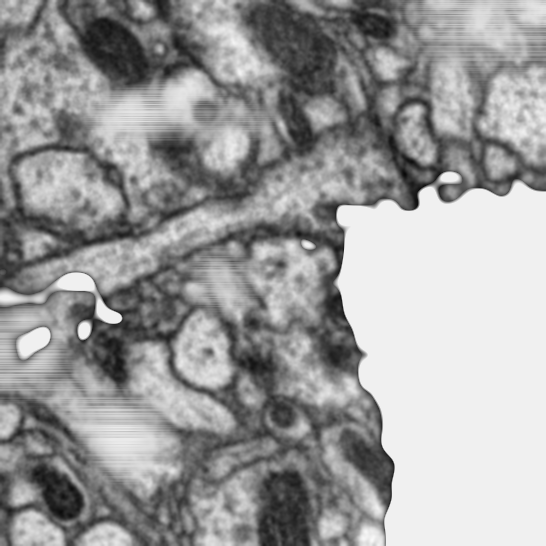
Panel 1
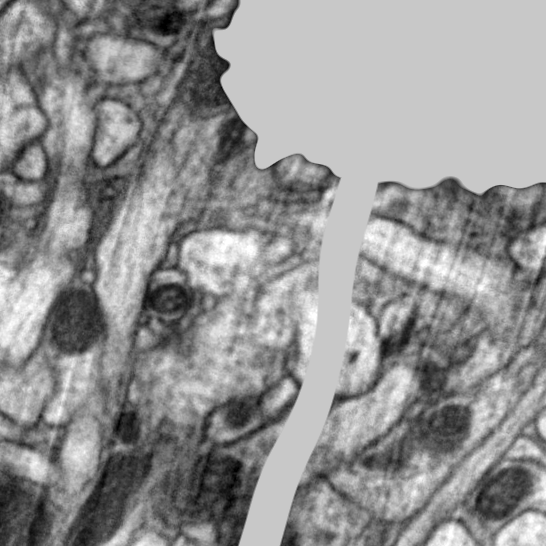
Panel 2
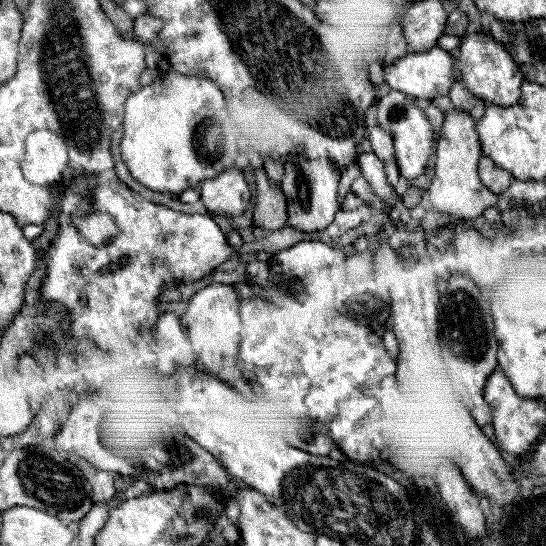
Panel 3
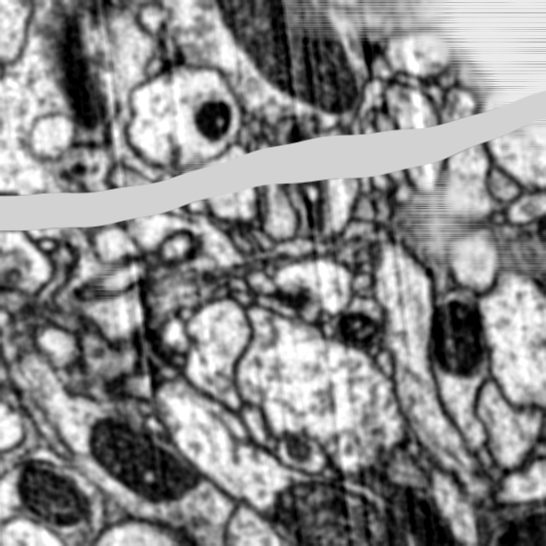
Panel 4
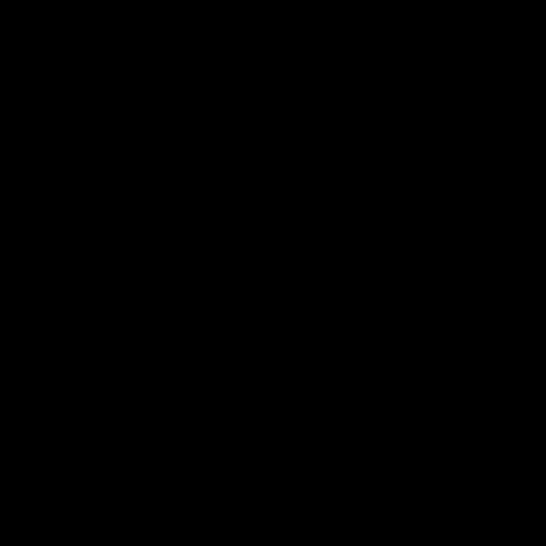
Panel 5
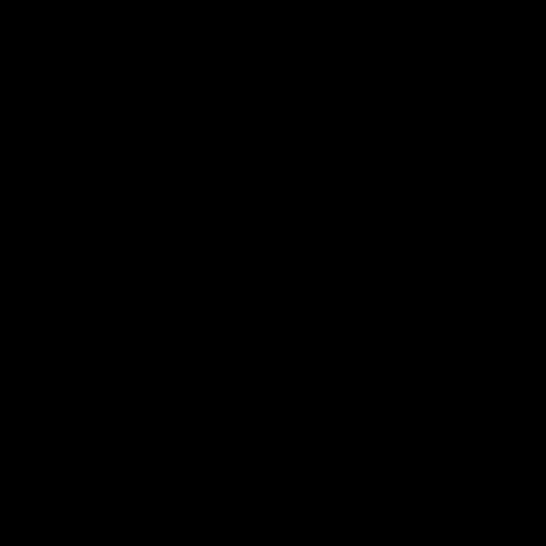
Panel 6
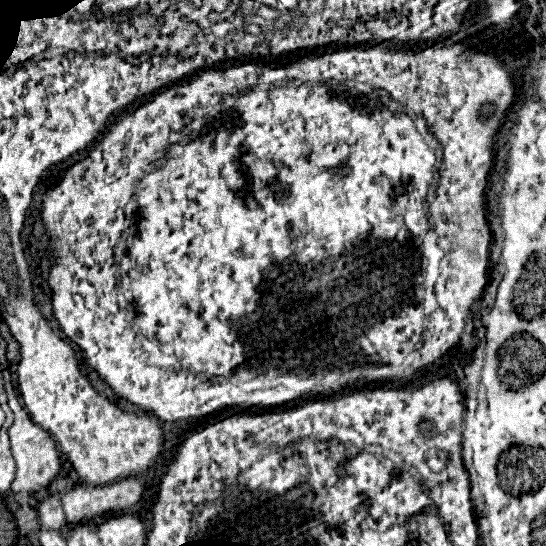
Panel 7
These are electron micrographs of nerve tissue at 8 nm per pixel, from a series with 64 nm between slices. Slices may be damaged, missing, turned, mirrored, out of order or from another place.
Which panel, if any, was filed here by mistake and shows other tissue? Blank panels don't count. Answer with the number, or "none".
7

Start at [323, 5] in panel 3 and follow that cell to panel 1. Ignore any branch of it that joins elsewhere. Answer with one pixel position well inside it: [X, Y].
[302, 4]

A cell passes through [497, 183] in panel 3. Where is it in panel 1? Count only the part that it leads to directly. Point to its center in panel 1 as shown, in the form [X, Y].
[499, 164]

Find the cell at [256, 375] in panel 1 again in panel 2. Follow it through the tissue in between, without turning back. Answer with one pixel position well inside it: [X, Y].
[286, 391]

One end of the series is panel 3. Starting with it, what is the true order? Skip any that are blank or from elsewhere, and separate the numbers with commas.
3, 4, 2, 1

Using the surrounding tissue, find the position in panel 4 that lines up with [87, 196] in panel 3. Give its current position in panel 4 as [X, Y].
[92, 179]

